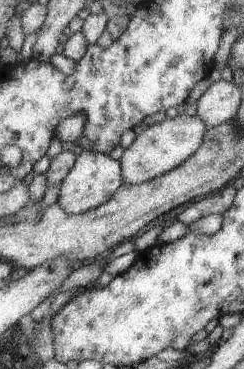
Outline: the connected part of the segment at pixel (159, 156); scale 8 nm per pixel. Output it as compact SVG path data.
M181 114L174 118L165 118L157 125L143 130L124 151L123 157L120 159L124 183L147 183L156 177L161 177L173 171L179 165L183 165L185 161L201 149L208 128L201 117Z

